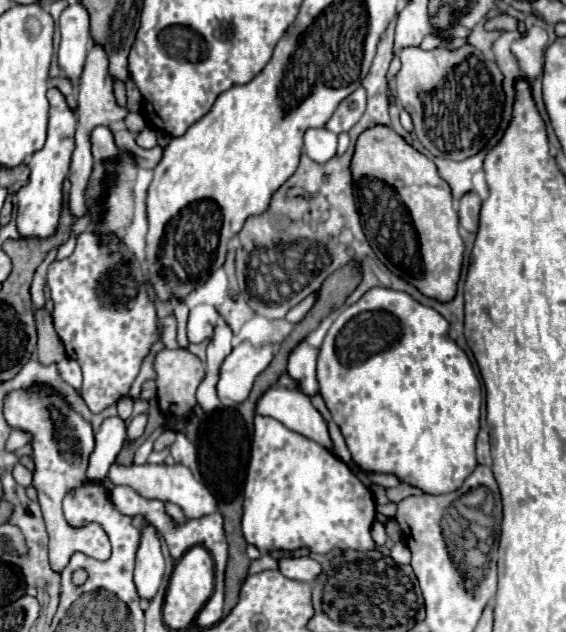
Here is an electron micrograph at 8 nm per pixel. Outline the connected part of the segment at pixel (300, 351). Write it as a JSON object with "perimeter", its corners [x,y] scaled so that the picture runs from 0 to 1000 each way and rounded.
{"perimeter":[[[539,538],[514,557],[511,563],[511,579],[507,592],[514,601],[525,604],[525,617],[535,620],[539,627],[557,627],[560,623],[560,595],[557,595],[557,579],[560,579],[560,551],[549,551]]]}

